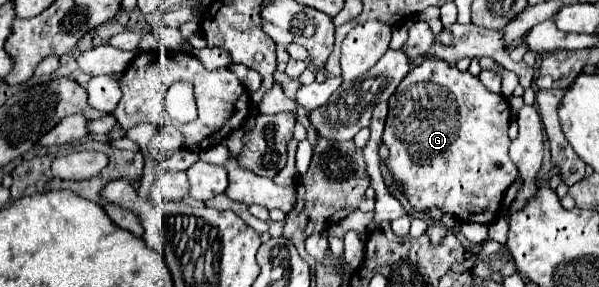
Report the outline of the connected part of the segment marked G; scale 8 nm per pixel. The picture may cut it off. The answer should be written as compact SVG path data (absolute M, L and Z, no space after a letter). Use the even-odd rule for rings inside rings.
M425 57L419 65L411 67L407 79L399 83L395 95L389 99L389 115L383 133L383 141L391 151L387 167L395 179L407 183L403 185L407 201L417 211L427 211L435 205L445 213L457 215L459 221L489 225L499 215L505 191L517 179L517 167L509 159L507 127L509 103L503 95L487 91L479 77L469 71L459 71L441 59Z

